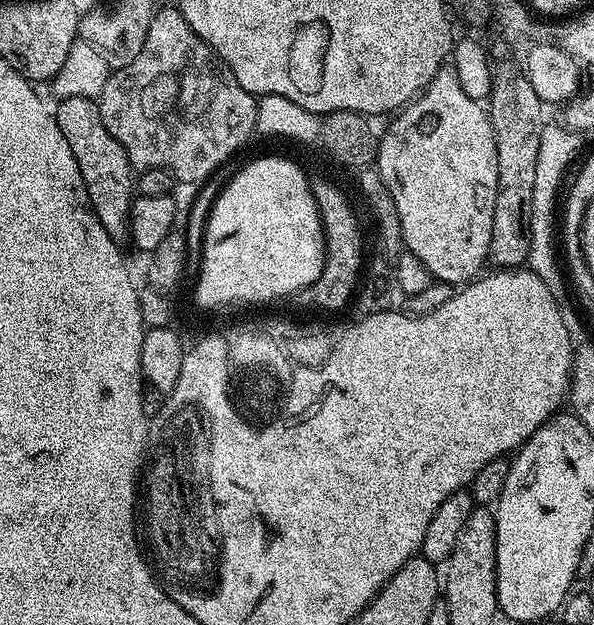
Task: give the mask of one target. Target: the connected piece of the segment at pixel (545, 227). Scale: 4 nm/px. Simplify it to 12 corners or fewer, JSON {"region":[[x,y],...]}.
{"region":[[561,124],[539,136],[527,266],[557,288],[553,217],[578,135]]}

